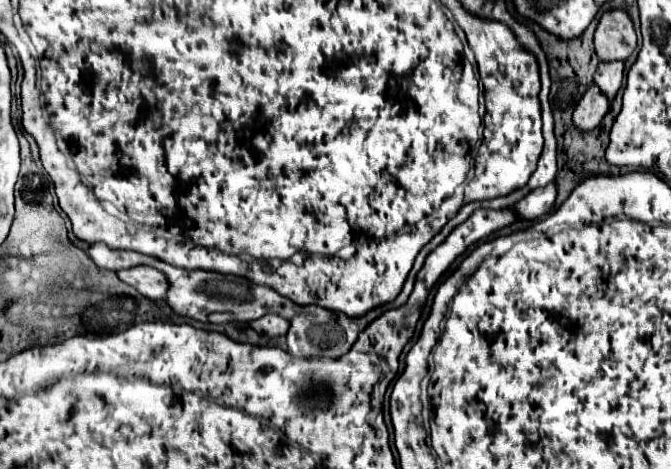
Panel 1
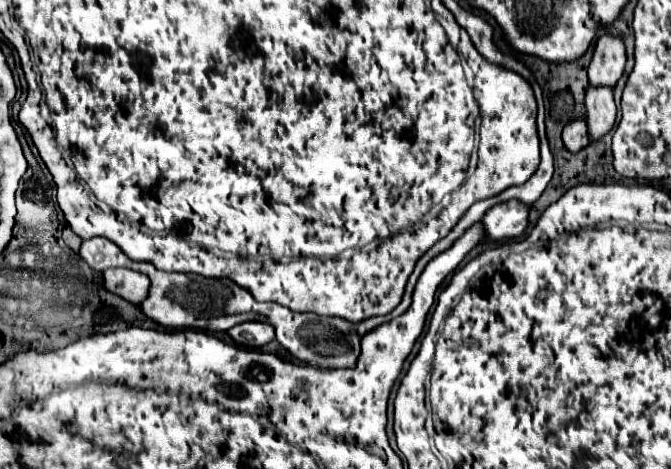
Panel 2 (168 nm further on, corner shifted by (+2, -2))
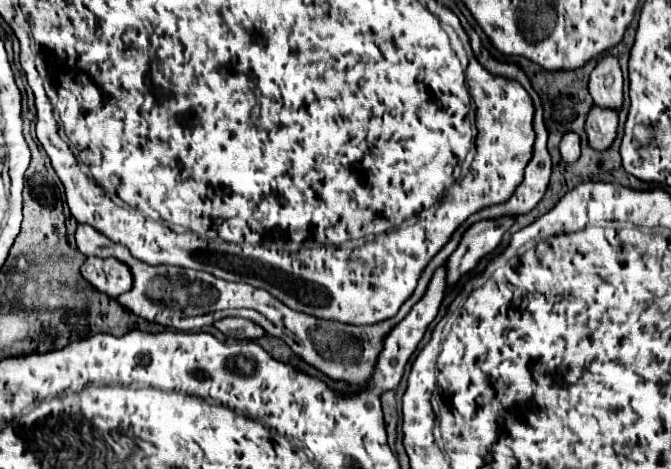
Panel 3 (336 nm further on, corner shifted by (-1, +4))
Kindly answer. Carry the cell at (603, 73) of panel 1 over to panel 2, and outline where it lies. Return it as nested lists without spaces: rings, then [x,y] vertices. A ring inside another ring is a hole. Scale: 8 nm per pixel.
[[[589,87],[585,97],[585,121],[589,129],[589,139],[599,141],[605,137],[617,119],[617,109],[613,101],[613,89],[611,87]]]

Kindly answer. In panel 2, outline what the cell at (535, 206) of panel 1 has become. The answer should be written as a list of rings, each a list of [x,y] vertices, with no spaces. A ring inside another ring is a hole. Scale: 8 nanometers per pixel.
[[[507,201],[495,205],[485,213],[481,225],[485,229],[485,239],[501,241],[509,237],[519,237],[527,227],[529,205],[521,205],[519,201]]]

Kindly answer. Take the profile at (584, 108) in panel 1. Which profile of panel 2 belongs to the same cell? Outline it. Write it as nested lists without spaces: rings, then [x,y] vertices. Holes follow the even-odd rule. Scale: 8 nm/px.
[[[577,119],[577,121],[571,121],[569,125],[565,125],[563,129],[563,143],[565,143],[565,149],[575,153],[575,151],[581,151],[583,147],[589,145],[589,135],[587,135],[587,123],[583,119]]]

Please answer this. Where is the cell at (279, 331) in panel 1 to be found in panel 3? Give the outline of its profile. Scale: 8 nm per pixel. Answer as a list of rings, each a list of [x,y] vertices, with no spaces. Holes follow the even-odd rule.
[[[228,317],[216,323],[216,329],[220,329],[228,337],[238,337],[238,339],[260,339],[266,335],[266,331],[256,325],[250,319],[240,319],[240,317]]]

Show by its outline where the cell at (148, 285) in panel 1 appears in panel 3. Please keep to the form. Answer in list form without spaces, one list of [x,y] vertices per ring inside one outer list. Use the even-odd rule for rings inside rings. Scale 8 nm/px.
[[[88,257],[80,271],[84,279],[88,279],[98,291],[108,293],[110,297],[118,297],[130,291],[134,283],[130,267],[118,259]]]

